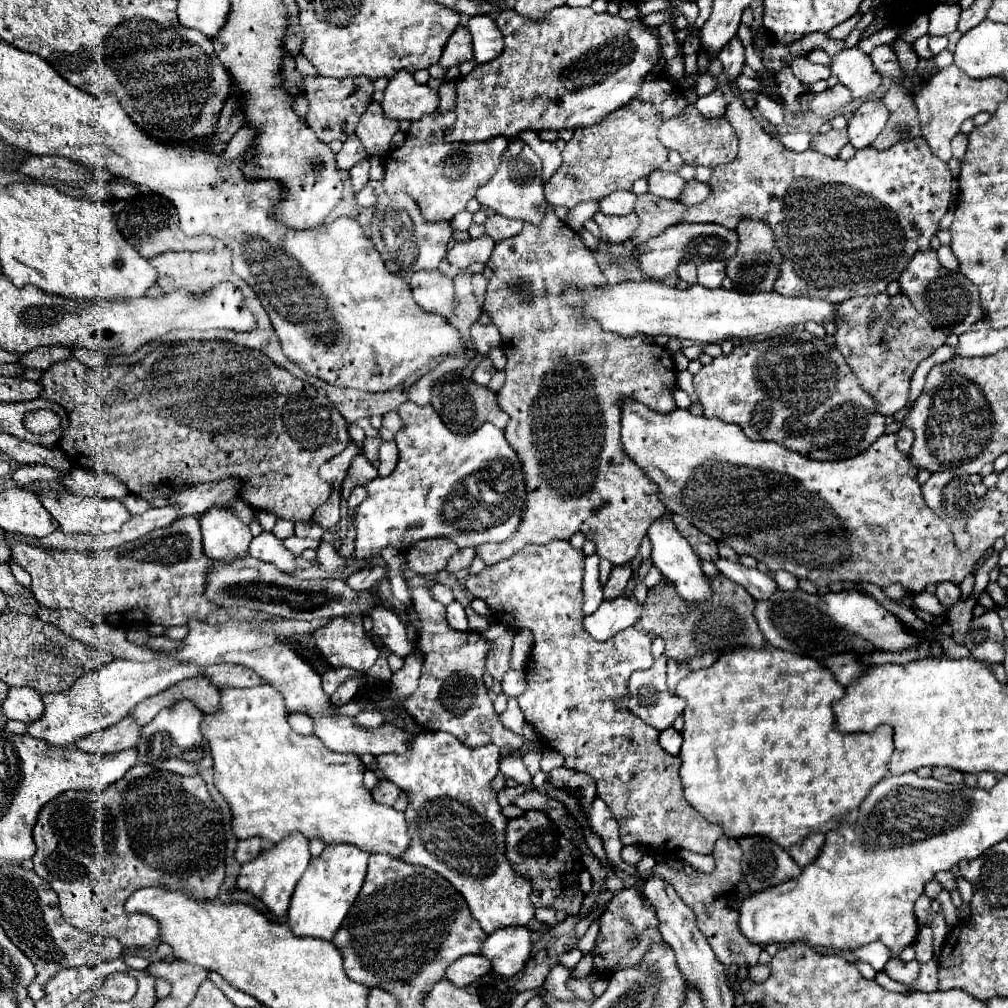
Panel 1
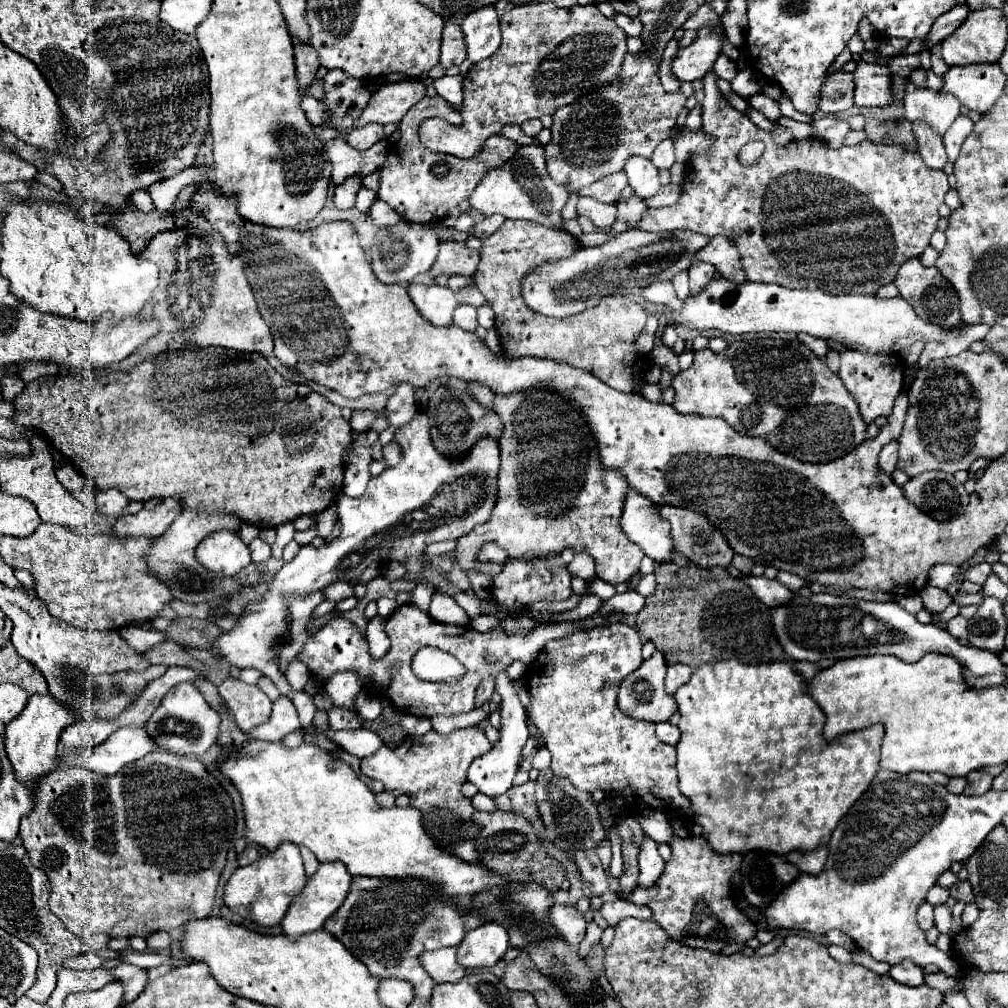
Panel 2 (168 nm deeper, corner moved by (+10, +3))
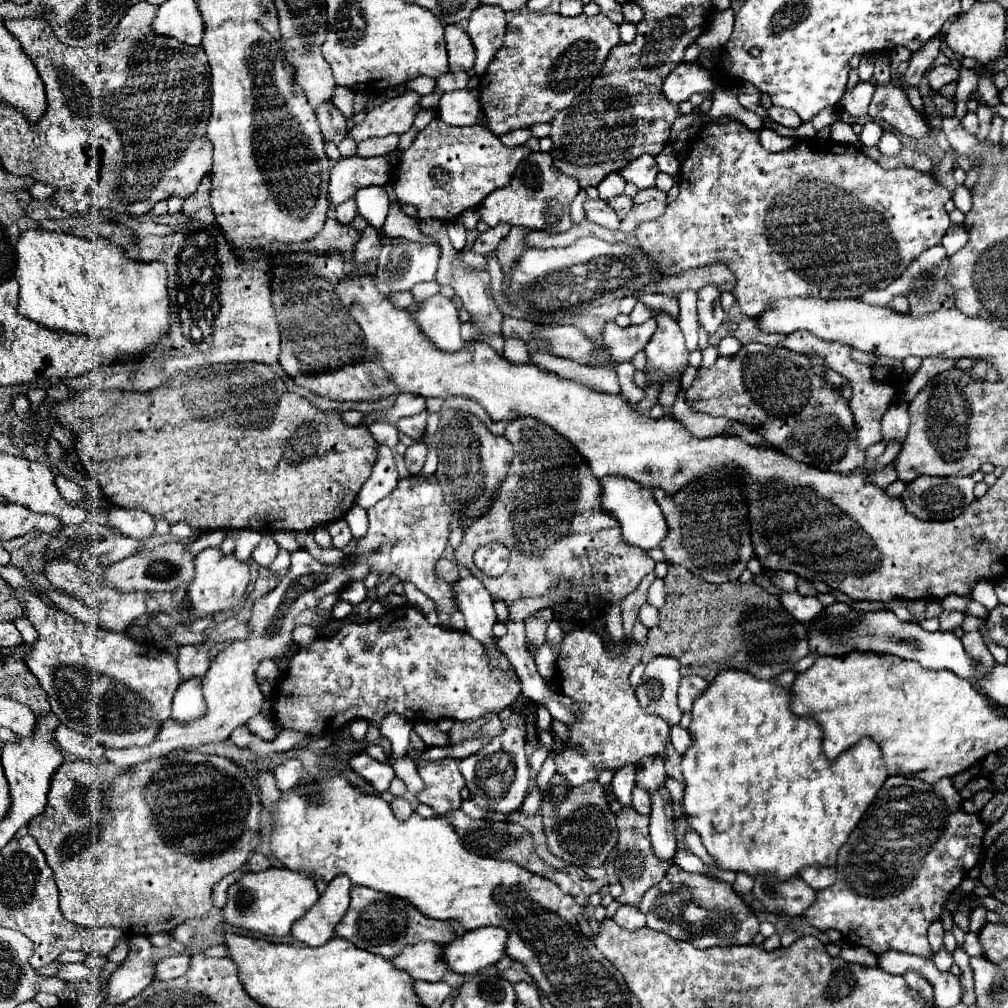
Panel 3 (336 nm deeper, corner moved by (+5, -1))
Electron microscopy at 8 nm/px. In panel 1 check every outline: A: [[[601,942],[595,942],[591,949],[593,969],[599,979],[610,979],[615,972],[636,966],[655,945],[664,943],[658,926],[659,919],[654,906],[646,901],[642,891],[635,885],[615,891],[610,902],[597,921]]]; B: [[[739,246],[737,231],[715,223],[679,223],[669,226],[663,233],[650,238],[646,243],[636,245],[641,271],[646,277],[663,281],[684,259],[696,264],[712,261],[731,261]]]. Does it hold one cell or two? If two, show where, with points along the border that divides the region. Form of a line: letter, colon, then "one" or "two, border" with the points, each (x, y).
A: one
B: one

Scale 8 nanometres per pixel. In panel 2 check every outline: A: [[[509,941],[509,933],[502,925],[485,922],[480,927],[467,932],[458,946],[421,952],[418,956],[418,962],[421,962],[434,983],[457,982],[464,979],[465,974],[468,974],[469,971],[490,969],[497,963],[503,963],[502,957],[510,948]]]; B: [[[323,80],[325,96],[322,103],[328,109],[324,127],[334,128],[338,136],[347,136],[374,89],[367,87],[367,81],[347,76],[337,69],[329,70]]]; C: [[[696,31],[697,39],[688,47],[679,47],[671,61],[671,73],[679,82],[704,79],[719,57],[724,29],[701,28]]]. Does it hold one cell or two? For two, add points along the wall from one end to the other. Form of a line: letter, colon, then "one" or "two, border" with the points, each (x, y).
A: two, border (456, 946), (456, 960), (468, 971)
B: one
C: one

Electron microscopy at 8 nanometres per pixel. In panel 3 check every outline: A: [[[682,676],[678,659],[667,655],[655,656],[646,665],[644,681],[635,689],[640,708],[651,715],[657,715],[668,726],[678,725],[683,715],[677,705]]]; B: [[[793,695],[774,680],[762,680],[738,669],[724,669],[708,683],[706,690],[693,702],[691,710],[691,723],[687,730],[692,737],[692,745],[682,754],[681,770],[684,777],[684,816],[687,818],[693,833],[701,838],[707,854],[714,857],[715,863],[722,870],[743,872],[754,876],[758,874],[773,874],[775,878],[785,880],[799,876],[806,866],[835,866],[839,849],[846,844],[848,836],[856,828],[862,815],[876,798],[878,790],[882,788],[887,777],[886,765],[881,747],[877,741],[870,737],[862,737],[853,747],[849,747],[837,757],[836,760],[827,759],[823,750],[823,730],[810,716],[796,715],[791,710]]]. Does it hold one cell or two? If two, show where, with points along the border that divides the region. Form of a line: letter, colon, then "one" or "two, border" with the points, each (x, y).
A: one
B: one

